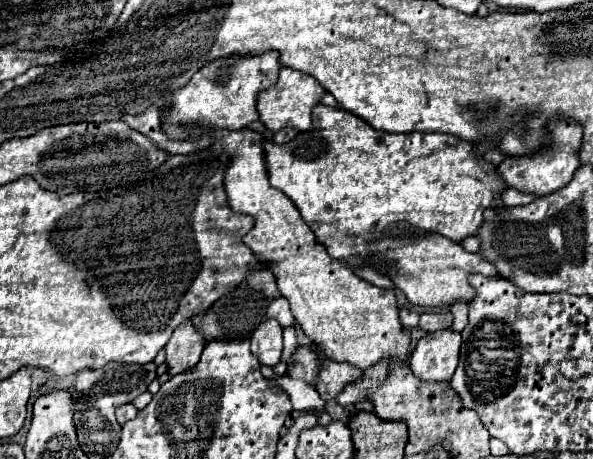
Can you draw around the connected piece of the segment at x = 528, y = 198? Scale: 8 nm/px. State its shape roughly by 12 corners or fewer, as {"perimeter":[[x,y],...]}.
{"perimeter":[[508,188],[502,194],[505,206],[526,205],[536,197]]}

